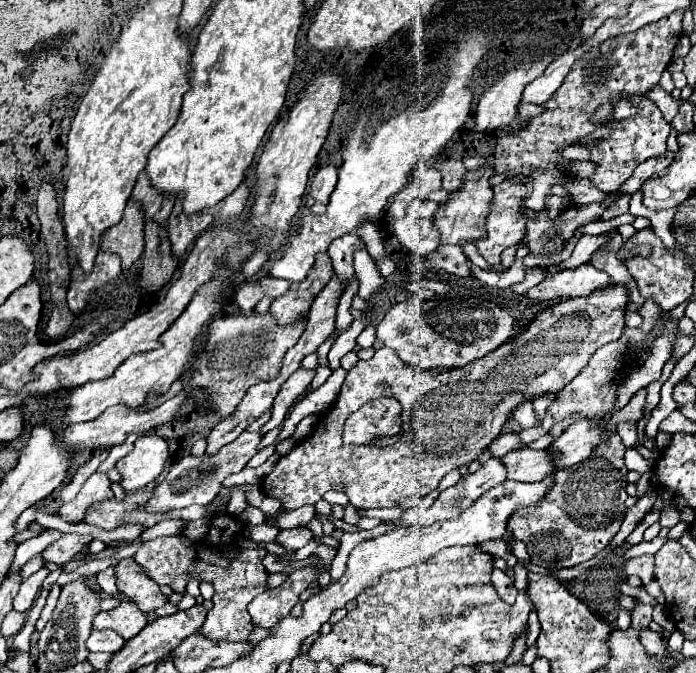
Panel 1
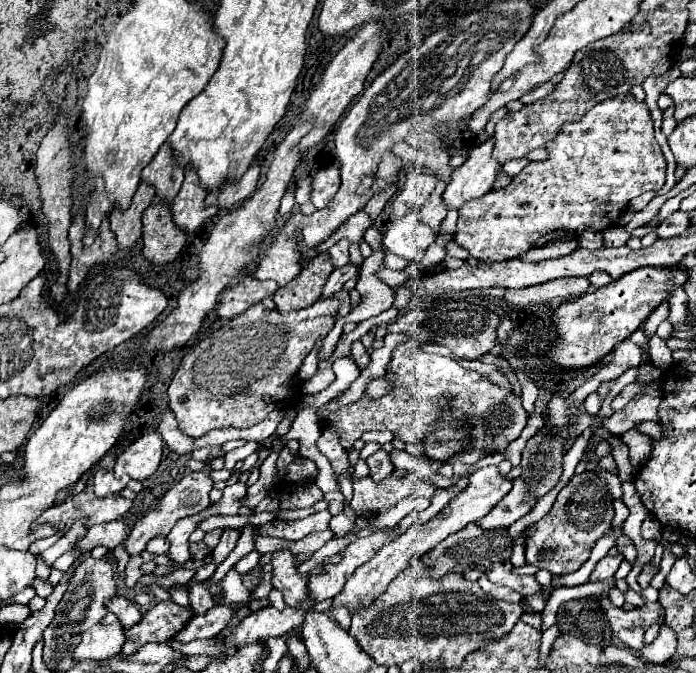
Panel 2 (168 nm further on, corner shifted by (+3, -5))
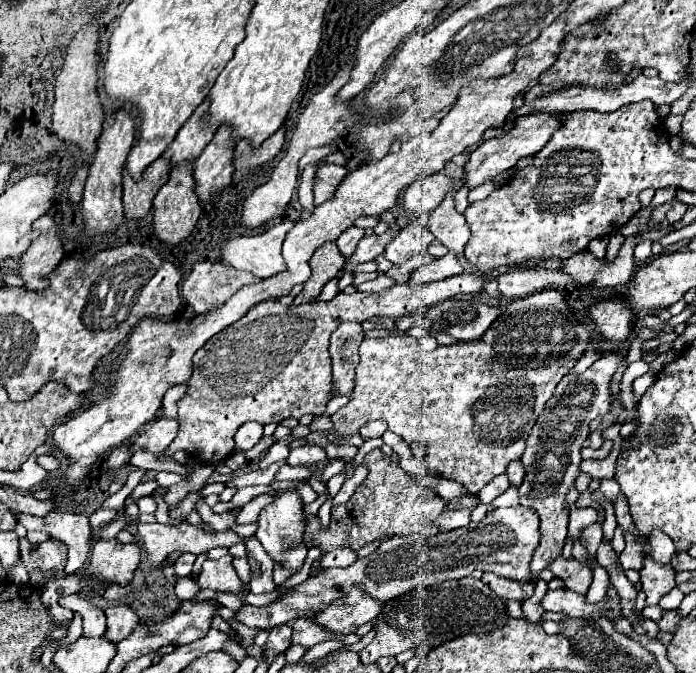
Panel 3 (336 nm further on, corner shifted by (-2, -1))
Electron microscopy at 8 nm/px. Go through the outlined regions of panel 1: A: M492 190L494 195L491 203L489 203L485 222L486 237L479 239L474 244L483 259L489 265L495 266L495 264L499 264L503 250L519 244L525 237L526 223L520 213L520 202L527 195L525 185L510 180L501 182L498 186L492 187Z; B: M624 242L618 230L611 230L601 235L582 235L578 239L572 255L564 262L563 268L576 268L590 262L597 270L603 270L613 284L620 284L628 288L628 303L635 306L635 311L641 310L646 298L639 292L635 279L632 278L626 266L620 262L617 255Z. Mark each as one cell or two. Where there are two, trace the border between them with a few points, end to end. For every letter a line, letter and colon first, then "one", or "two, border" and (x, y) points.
A: one
B: two, border (602, 235), (606, 237), (606, 240), (591, 255), (590, 261)

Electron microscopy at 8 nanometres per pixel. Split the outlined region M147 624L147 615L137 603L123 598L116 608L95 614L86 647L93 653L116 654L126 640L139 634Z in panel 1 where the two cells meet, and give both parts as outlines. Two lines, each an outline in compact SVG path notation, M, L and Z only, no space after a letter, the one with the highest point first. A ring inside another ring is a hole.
M123 598L116 608L98 611L92 620L92 629L114 630L126 641L139 634L147 624L147 615L137 603Z
M91 629L88 640L86 640L86 647L93 653L106 652L113 655L124 645L124 638L109 629Z

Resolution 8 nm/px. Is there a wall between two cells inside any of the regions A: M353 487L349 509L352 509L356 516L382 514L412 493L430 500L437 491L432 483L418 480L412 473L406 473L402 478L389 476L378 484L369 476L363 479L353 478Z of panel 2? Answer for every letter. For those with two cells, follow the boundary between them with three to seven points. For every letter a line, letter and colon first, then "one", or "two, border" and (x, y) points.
A: one

